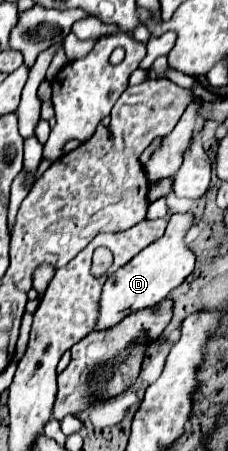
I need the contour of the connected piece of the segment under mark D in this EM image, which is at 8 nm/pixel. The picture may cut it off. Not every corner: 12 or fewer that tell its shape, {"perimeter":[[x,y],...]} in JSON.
{"perimeter":[[193,215],[111,273],[95,331],[163,301],[193,271]]}

